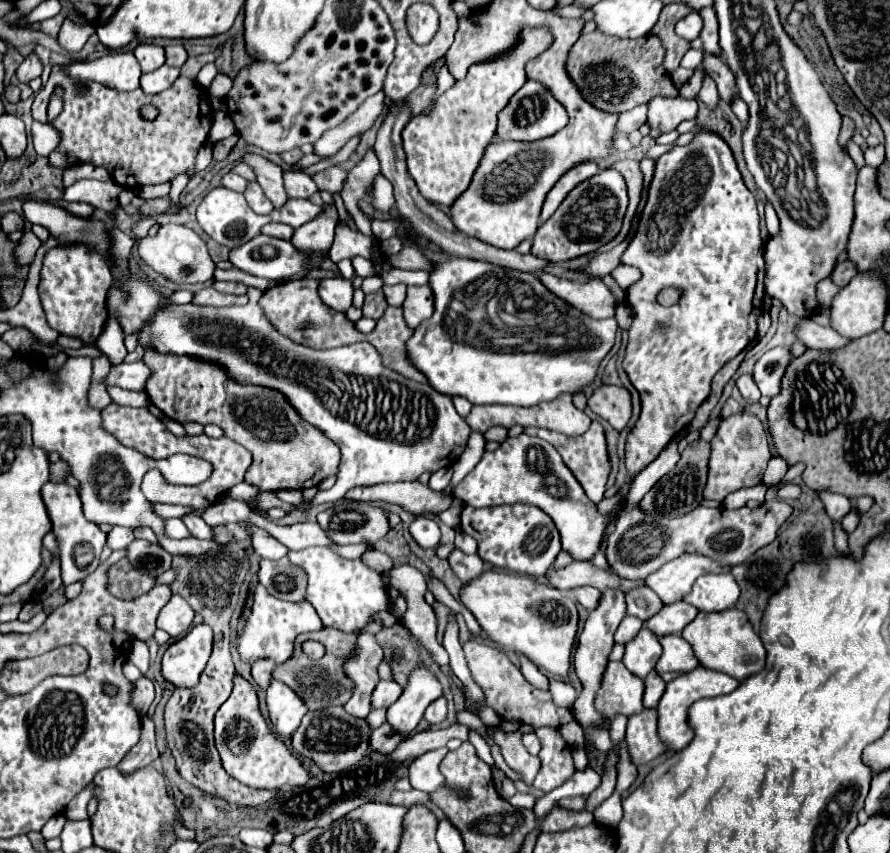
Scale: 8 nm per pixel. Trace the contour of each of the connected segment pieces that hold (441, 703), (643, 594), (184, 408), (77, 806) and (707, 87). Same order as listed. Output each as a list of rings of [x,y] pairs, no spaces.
[[[437,698],[427,708],[427,722],[433,726],[433,724],[441,724],[445,718],[447,718],[447,700],[445,698]]]
[[[647,586],[637,588],[637,590],[633,590],[633,592],[627,594],[627,614],[637,616],[637,618],[641,618],[643,622],[649,620],[651,616],[655,616],[661,608],[663,608],[663,602],[661,602],[659,596],[657,596],[651,588],[647,588]]]
[[[145,348],[143,360],[153,370],[145,392],[151,404],[167,418],[179,424],[217,424],[227,438],[239,442],[253,454],[253,464],[245,472],[247,484],[271,492],[281,488],[305,490],[337,474],[341,460],[339,448],[315,426],[303,422],[281,392],[237,384],[223,368],[187,356],[169,356]]]
[[[91,784],[91,790],[83,790],[79,796],[75,796],[71,800],[71,804],[67,806],[64,814],[70,820],[85,820],[88,816],[87,802],[93,798],[93,784]]]
[[[711,76],[705,78],[703,86],[701,86],[701,92],[699,92],[699,100],[709,108],[709,110],[715,110],[719,106],[719,94],[717,94],[717,86],[715,86],[715,80],[711,80]]]

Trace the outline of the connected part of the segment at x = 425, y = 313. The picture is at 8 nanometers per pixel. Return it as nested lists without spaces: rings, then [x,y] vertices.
[[[409,286],[403,304],[403,318],[411,330],[433,314],[433,292],[429,286]]]

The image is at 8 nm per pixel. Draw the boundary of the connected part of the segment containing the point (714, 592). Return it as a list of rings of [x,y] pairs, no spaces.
[[[731,572],[725,574],[705,574],[697,578],[691,592],[683,596],[687,604],[693,604],[703,612],[721,612],[733,608],[739,598],[739,586]]]

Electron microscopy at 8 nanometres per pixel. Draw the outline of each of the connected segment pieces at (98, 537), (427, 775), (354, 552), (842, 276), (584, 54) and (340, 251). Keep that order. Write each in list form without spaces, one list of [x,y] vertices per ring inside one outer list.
[[[47,482],[41,490],[41,496],[43,496],[43,502],[47,506],[49,518],[53,522],[53,532],[57,534],[57,540],[59,540],[63,584],[69,586],[69,584],[75,584],[75,582],[83,582],[99,566],[101,550],[103,550],[103,544],[107,542],[107,536],[99,530],[97,524],[89,522],[83,516],[79,492],[73,486],[69,486],[67,482],[63,482],[63,484]]]
[[[437,748],[433,752],[423,754],[409,766],[409,780],[415,790],[421,792],[435,792],[439,788],[449,788],[439,772],[439,762],[447,756],[449,748]]]
[[[357,544],[357,546],[333,546],[333,550],[339,552],[341,556],[345,556],[345,558],[357,558],[357,556],[361,556],[361,554],[365,552],[365,546],[367,546],[367,544]]]
[[[843,260],[843,262],[839,262],[837,268],[833,270],[831,278],[833,278],[835,284],[839,284],[839,286],[847,286],[849,280],[851,280],[857,272],[859,272],[859,270],[855,268],[855,264],[851,264],[851,260]]]
[[[595,30],[591,34],[581,34],[581,38],[575,42],[567,60],[567,72],[587,102],[599,110],[619,114],[635,108],[637,104],[649,102],[653,96],[673,98],[679,94],[679,90],[673,86],[671,74],[663,68],[663,58],[665,48],[653,34],[623,40]]]
[[[339,222],[339,242],[333,244],[329,258],[333,262],[339,262],[343,258],[355,258],[355,256],[363,256],[369,260],[373,244],[375,244],[373,236],[365,236],[357,228]]]

